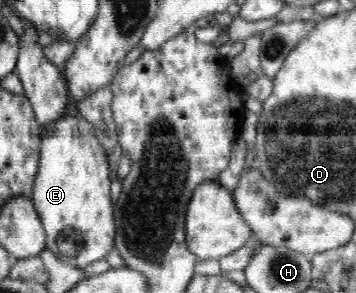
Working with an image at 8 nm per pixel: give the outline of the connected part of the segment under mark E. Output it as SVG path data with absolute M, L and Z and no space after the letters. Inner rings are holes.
M65 114L49 128L45 128L44 134L41 138L39 168L31 199L45 229L46 248L63 263L85 269L94 262L106 258L115 245L114 204L109 191L114 172L109 167L107 154L97 138L94 124L87 122L79 114Z

